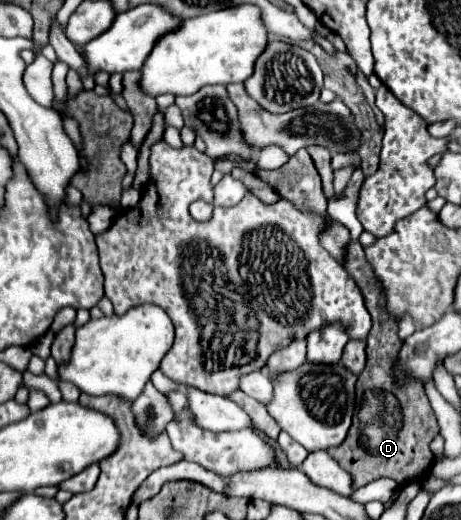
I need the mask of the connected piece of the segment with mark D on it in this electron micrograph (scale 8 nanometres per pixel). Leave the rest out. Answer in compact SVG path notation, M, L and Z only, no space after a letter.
M350 241L346 245L344 269L364 295L366 309L372 315L372 329L368 333L366 367L356 381L356 411L352 427L346 441L338 449L328 449L328 453L338 461L338 465L342 465L342 469L350 471L356 489L380 477L392 477L398 481L398 485L406 485L426 477L432 469L434 455L430 451L430 441L438 435L436 415L424 387L418 381L410 379L406 387L396 387L390 377L390 367L398 355L398 349L402 347L398 323L390 321L390 317L386 317L386 309L382 309L382 289L378 289L378 281L374 281L374 273L360 243Z

